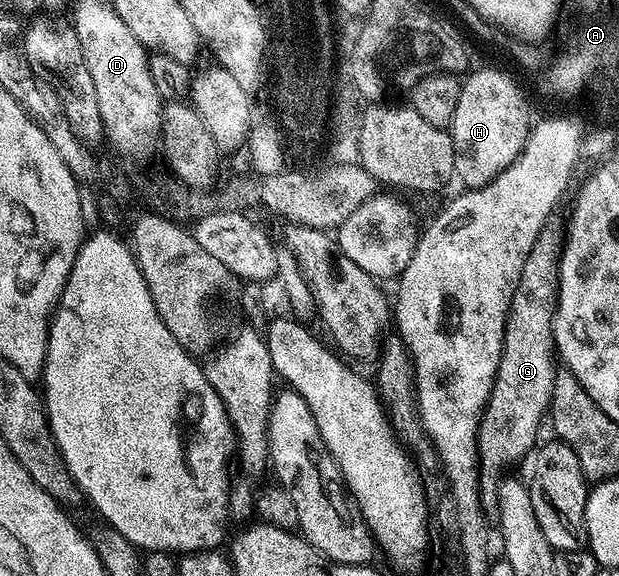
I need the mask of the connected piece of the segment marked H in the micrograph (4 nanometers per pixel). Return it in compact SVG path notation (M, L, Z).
M483 67L474 70L461 84L459 105L455 105L455 117L451 134L455 149L456 178L465 182L466 188L485 187L507 165L511 165L525 148L531 130L529 107L519 88L509 75L500 69Z

